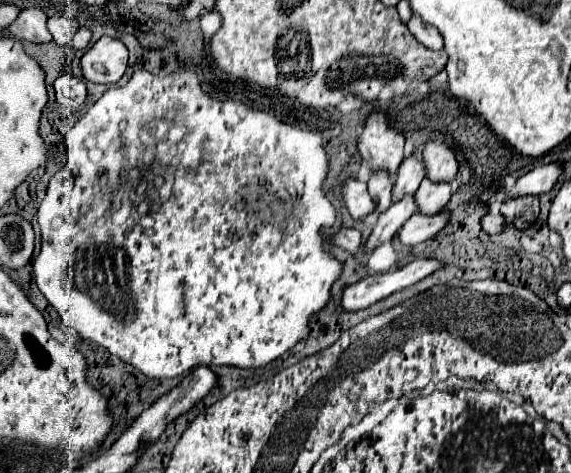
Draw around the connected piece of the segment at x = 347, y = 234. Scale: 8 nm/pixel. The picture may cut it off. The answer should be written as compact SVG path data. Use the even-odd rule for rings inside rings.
M341 226L337 230L337 234L331 236L331 244L337 246L337 248L343 248L351 254L355 254L361 246L361 232L355 230L355 228L347 228L347 226Z

